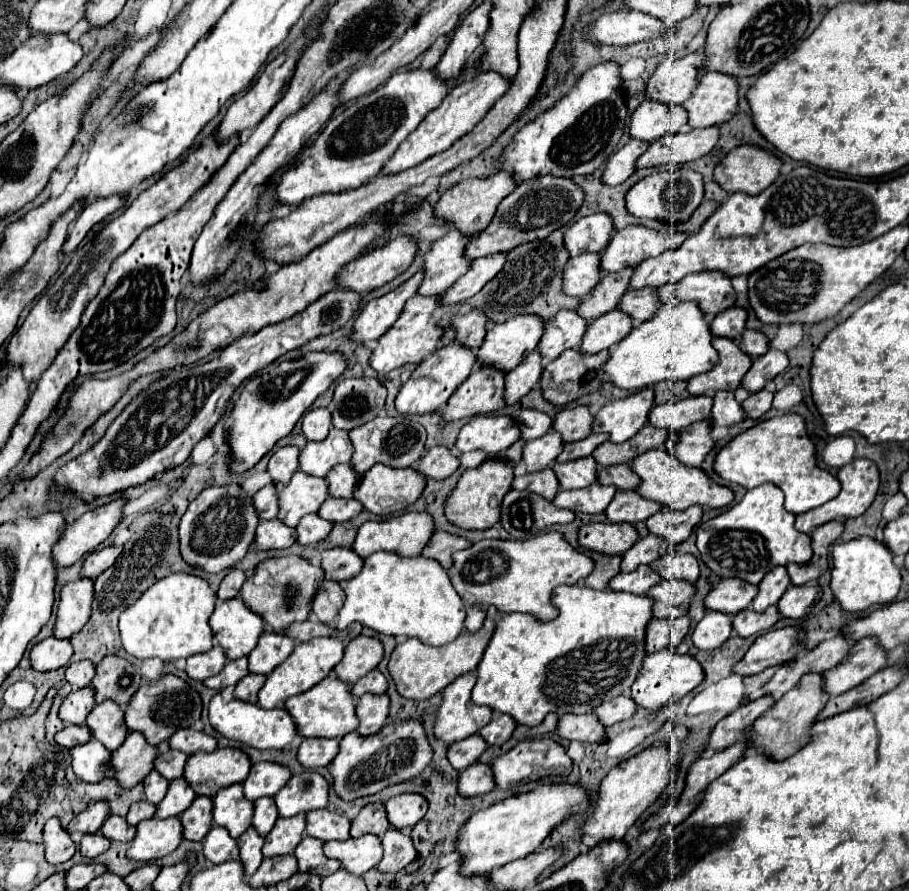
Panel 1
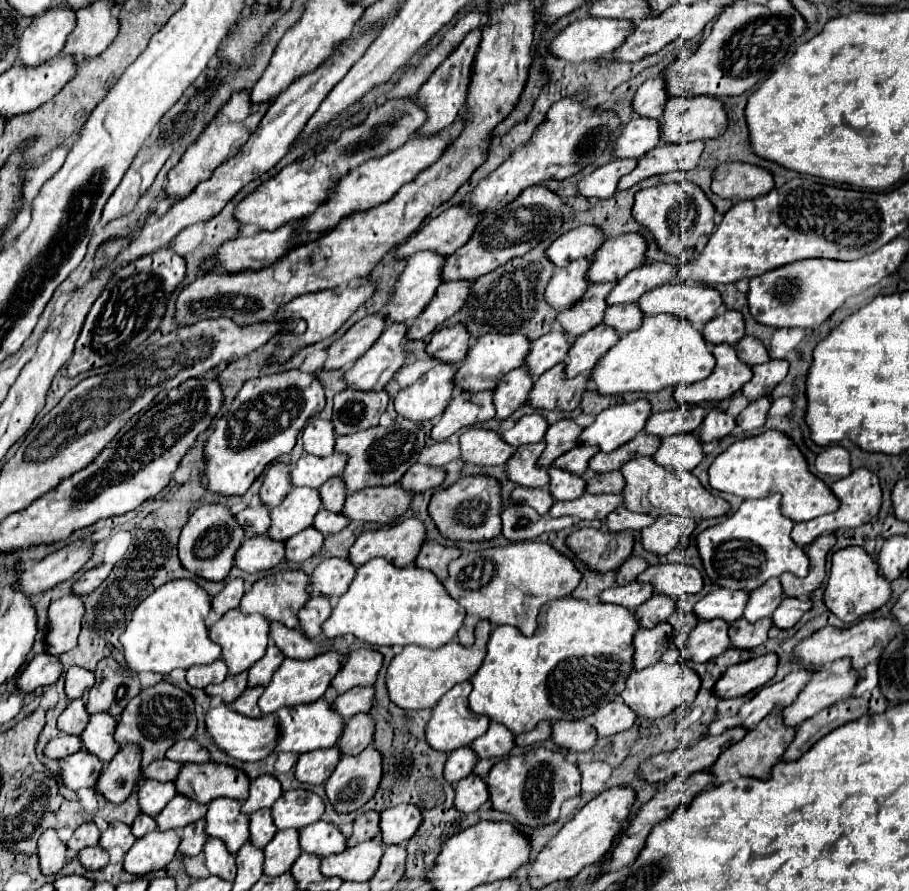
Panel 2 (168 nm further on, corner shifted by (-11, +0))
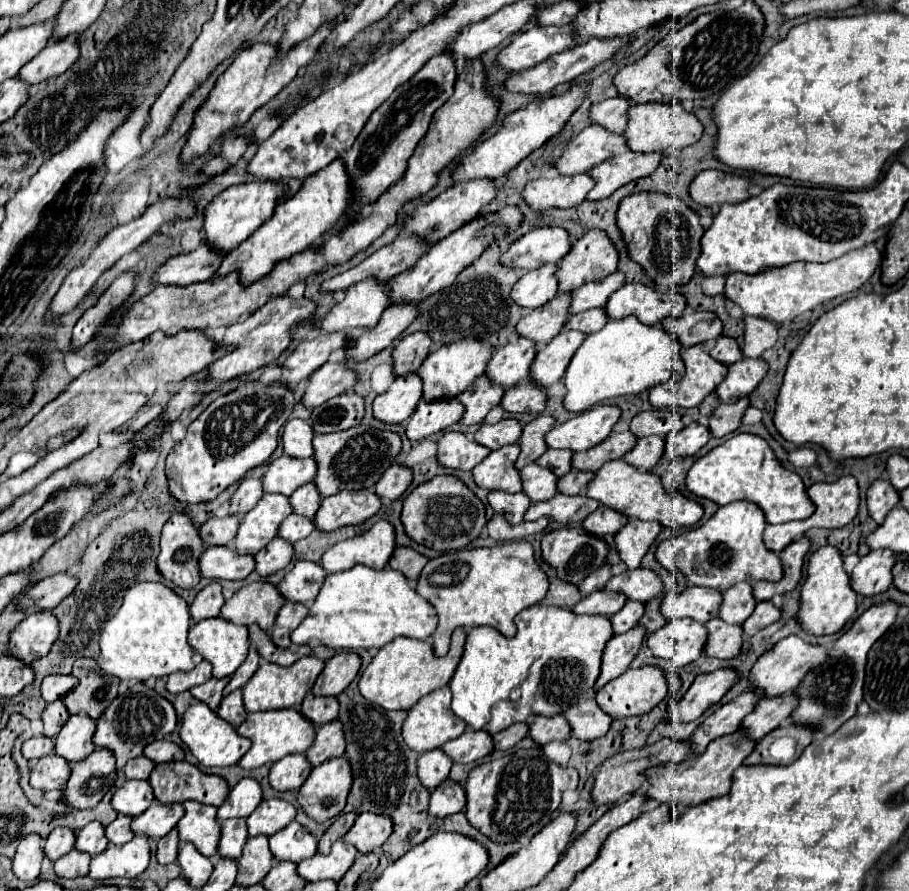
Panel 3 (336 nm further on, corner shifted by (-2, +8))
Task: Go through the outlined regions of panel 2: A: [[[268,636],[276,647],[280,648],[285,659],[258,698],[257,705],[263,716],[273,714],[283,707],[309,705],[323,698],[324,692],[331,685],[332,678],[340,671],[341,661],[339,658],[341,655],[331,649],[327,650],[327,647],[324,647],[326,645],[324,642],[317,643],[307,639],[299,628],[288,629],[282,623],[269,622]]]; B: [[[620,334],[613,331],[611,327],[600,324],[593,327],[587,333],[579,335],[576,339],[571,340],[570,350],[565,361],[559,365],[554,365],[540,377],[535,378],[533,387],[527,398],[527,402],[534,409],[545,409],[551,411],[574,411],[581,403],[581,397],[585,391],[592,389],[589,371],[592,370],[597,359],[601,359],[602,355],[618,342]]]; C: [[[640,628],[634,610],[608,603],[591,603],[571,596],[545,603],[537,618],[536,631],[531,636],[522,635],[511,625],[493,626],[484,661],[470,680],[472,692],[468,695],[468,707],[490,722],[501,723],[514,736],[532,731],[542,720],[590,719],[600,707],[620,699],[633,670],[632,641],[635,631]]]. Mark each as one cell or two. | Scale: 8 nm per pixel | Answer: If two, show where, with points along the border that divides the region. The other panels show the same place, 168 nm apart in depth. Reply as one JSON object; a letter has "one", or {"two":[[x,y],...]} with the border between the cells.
{"A":{"two":[[327,650],[304,660],[285,658]]},"B":{"two":[[563,363],[563,373],[567,377],[587,373]]},"C":"one"}

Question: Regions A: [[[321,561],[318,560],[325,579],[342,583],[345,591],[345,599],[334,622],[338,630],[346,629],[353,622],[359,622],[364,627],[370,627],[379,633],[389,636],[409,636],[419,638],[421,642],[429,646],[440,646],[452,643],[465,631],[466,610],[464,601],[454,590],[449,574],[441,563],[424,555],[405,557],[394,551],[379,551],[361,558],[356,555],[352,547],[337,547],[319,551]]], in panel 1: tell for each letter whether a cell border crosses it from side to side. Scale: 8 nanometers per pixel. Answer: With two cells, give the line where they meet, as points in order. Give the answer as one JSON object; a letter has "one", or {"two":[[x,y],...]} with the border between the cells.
{"A":{"two":[[364,558],[360,570],[343,584]]}}

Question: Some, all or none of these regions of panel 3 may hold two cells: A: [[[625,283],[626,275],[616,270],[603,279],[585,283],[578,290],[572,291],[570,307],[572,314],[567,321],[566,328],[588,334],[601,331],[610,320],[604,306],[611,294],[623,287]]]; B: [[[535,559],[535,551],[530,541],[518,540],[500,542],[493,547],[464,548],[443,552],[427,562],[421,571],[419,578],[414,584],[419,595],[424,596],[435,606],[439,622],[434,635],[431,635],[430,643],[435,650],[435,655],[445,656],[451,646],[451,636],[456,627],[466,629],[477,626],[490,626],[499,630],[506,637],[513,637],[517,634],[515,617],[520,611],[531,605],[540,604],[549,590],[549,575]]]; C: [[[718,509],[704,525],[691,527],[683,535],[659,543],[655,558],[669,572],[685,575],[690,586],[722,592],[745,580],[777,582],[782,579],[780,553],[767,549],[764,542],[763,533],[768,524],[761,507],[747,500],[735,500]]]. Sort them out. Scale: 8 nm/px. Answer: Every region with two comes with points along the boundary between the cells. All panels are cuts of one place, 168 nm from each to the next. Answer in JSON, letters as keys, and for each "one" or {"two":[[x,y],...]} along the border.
{"A":{"two":[[603,307],[593,306],[572,314]]},"B":"one","C":"one"}

